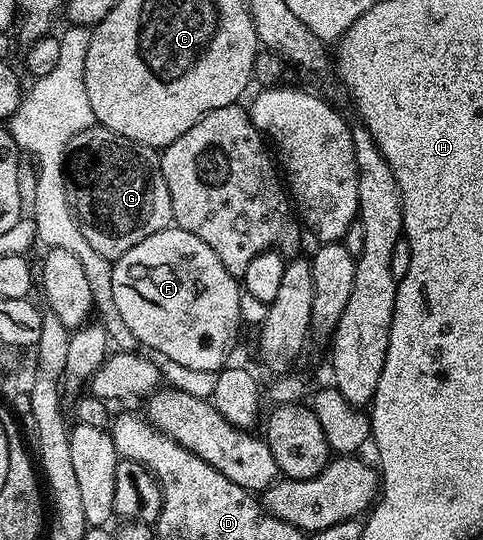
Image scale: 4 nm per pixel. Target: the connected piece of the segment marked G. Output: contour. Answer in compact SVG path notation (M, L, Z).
M94 127L87 131L79 131L79 135L75 135L75 139L71 139L67 154L67 180L65 186L69 192L69 206L72 207L73 213L77 217L77 226L83 231L87 243L91 243L92 249L99 251L99 255L103 255L108 261L116 261L131 247L135 247L135 243L143 243L143 239L147 239L147 235L155 235L174 224L173 212L171 211L171 191L167 191L167 179L163 179L158 150L152 149L149 145L140 145L138 141L127 139L110 129Z

